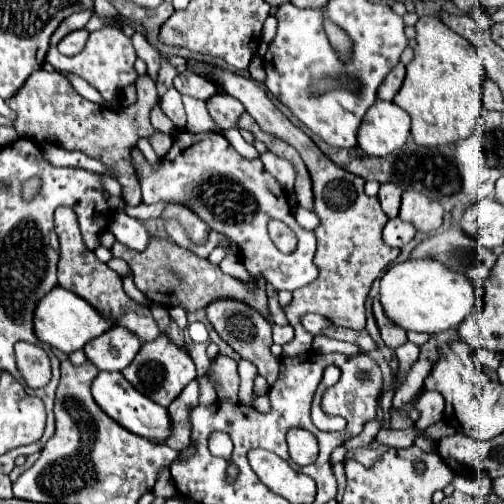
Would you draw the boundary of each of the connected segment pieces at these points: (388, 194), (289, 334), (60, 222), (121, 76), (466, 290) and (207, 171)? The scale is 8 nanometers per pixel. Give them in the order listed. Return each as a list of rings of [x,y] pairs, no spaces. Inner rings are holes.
[[[382,184],[380,192],[378,192],[378,200],[382,204],[382,210],[386,214],[398,214],[400,210],[400,198],[402,198],[402,190],[394,184]]]
[[[270,322],[270,326],[272,326],[274,344],[286,344],[286,342],[290,342],[290,340],[294,338],[292,326],[276,326],[276,324],[272,324],[272,322]]]
[[[58,208],[56,210],[56,234],[60,240],[60,260],[58,260],[58,286],[82,296],[88,304],[92,304],[102,316],[114,322],[114,326],[124,326],[136,336],[140,342],[150,342],[160,336],[156,322],[152,320],[150,308],[136,304],[126,292],[122,290],[122,278],[110,270],[104,262],[100,262],[92,250],[86,248],[82,232],[78,228],[78,218],[72,208]]]
[[[100,28],[96,32],[90,32],[86,48],[72,58],[62,56],[58,52],[58,48],[48,48],[48,54],[46,54],[46,62],[50,62],[54,66],[54,70],[58,70],[62,74],[70,72],[70,74],[80,76],[90,86],[94,86],[108,102],[118,102],[118,94],[136,80],[138,74],[134,72],[134,60],[136,60],[134,46],[132,46],[130,38],[118,28]]]
[[[406,260],[382,276],[380,304],[384,314],[406,332],[438,334],[456,328],[476,308],[476,288],[462,274],[444,268],[436,260]]]
[[[186,126],[176,128],[174,144],[156,166],[132,148],[132,166],[138,174],[144,204],[184,204],[198,218],[202,218],[216,232],[226,234],[242,254],[242,262],[252,276],[264,276],[276,290],[296,290],[310,284],[318,276],[312,258],[316,252],[316,238],[312,232],[298,226],[292,208],[288,206],[288,192],[270,176],[260,160],[242,158],[228,140],[218,132],[192,132]],[[270,218],[282,220],[296,232],[298,246],[292,254],[280,252],[268,236],[266,222]]]

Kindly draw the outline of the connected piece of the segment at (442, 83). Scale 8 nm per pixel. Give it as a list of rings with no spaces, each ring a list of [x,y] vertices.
[[[422,16],[416,22],[416,40],[414,60],[406,66],[404,84],[394,96],[394,104],[412,118],[414,142],[432,148],[468,138],[480,112],[482,84],[488,78],[476,48],[436,16]]]

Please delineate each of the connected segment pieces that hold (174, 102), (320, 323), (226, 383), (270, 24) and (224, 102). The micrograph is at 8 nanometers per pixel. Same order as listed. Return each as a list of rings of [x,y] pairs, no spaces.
[[[170,88],[162,96],[160,108],[174,122],[174,126],[184,126],[186,124],[186,112],[184,112],[184,106],[182,106],[182,94],[176,88]]]
[[[308,314],[308,316],[304,316],[302,324],[304,324],[304,328],[306,328],[310,334],[314,334],[314,336],[332,326],[332,322],[330,322],[328,318],[320,316],[320,314]]]
[[[218,356],[216,364],[210,366],[210,380],[220,380],[222,390],[218,392],[218,400],[232,400],[238,402],[238,386],[240,386],[240,374],[238,374],[238,362],[226,356]]]
[[[270,14],[264,22],[264,28],[262,28],[262,40],[266,44],[270,44],[274,40],[274,36],[276,36],[276,18]]]
[[[228,94],[212,96],[210,100],[206,100],[206,106],[208,106],[208,112],[210,112],[210,116],[214,118],[214,122],[216,122],[216,126],[220,130],[234,128],[240,114],[244,112],[244,106],[236,98],[232,98]]]

